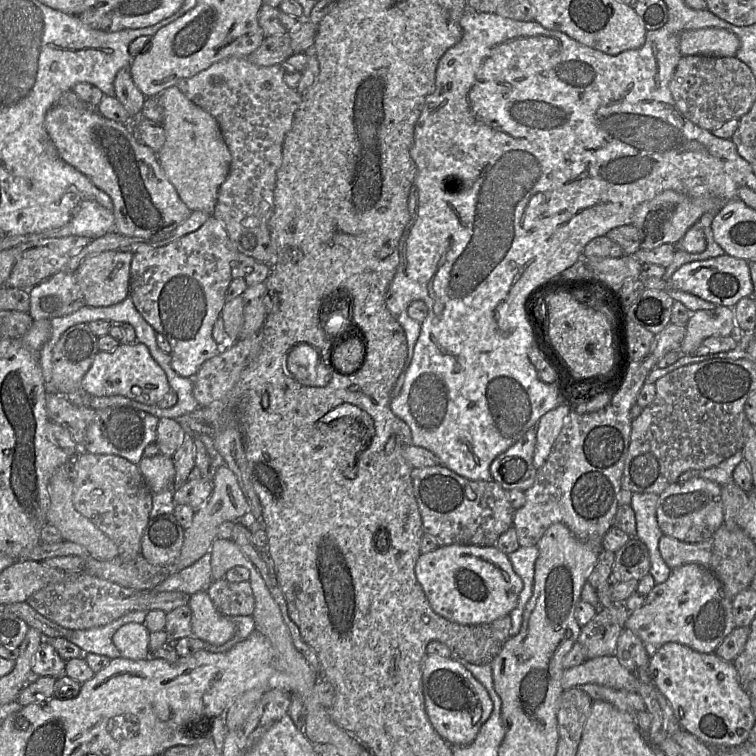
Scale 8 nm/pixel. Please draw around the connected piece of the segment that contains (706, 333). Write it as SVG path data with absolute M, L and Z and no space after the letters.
M716 306L690 314L686 333L680 346L683 355L693 356L700 344L708 337L725 337L736 331L733 307Z

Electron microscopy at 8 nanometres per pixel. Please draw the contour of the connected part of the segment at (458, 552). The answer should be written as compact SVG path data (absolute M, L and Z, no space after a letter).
M452 544L421 553L415 575L431 608L441 617L462 625L492 624L518 605L523 589L508 555L495 546Z

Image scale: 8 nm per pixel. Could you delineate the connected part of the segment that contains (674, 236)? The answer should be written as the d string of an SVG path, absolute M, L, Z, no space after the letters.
M665 190L653 199L636 206L631 225L640 233L641 249L652 250L663 244L675 245L704 214L718 213L726 203L718 197L692 198L673 190Z

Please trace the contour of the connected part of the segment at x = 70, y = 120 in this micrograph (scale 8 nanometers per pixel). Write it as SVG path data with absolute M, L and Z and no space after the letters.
M54 105L46 113L44 126L59 157L111 198L116 232L127 237L150 240L155 235L171 232L191 215L192 211L166 177L155 151L135 139L127 124L105 118L91 108L82 110Z

